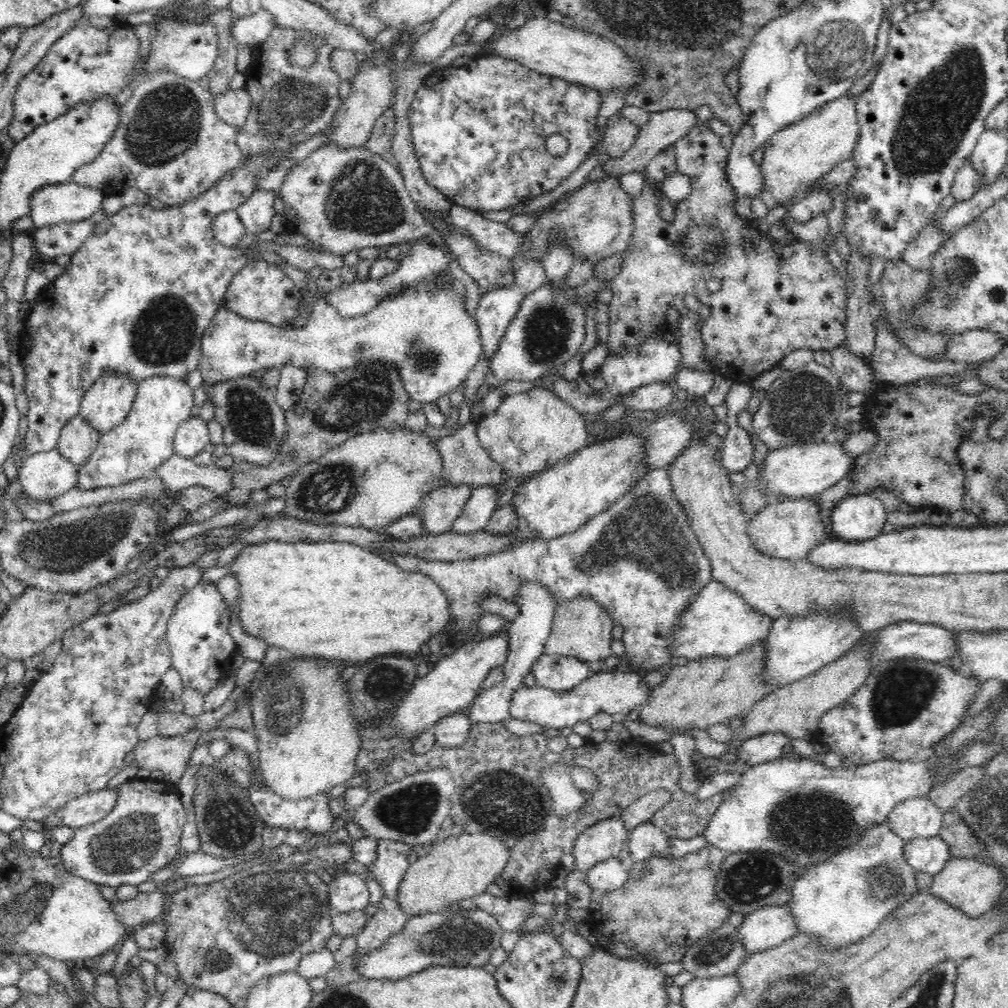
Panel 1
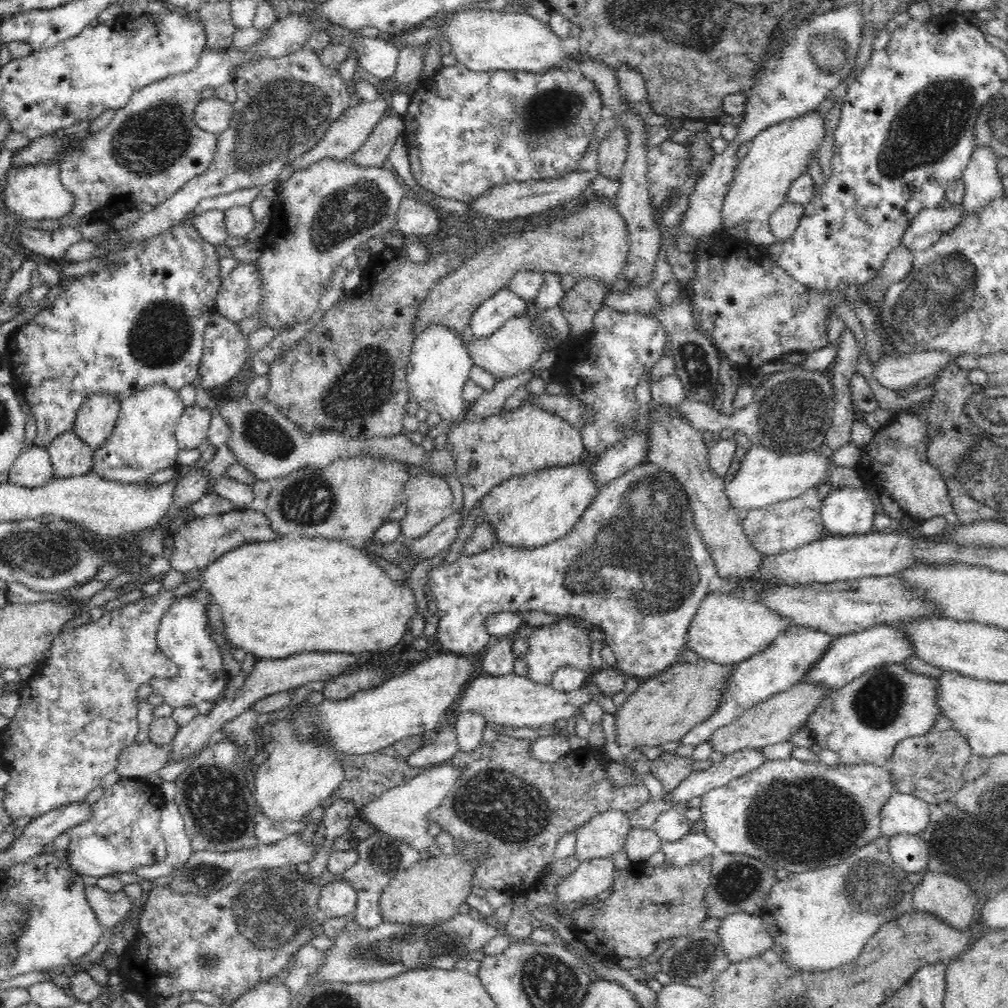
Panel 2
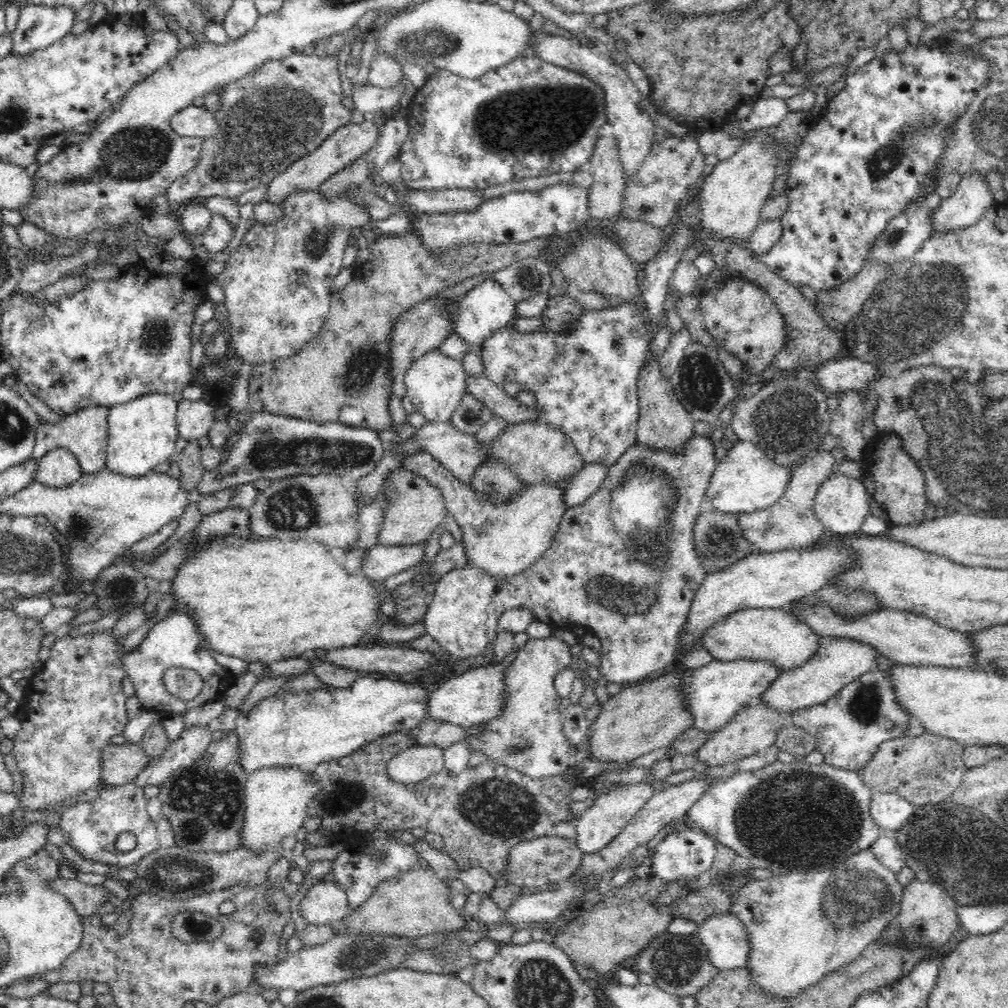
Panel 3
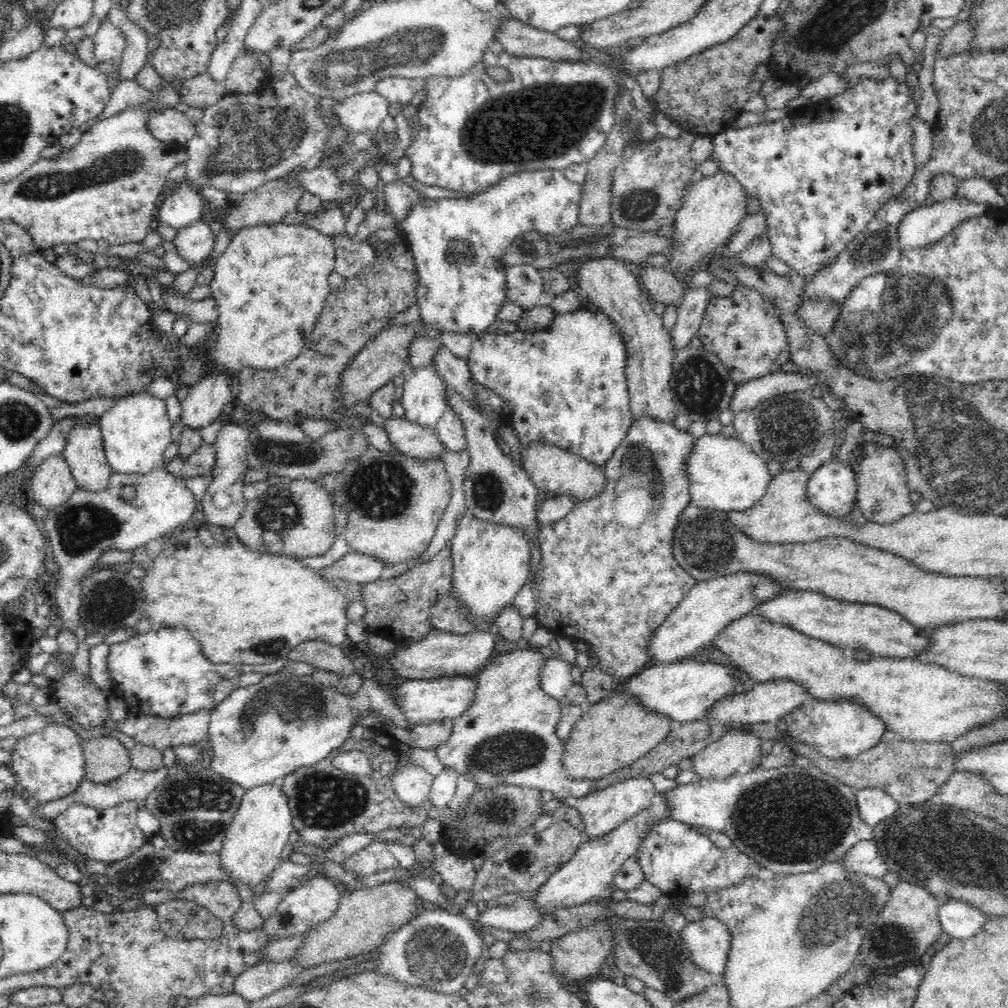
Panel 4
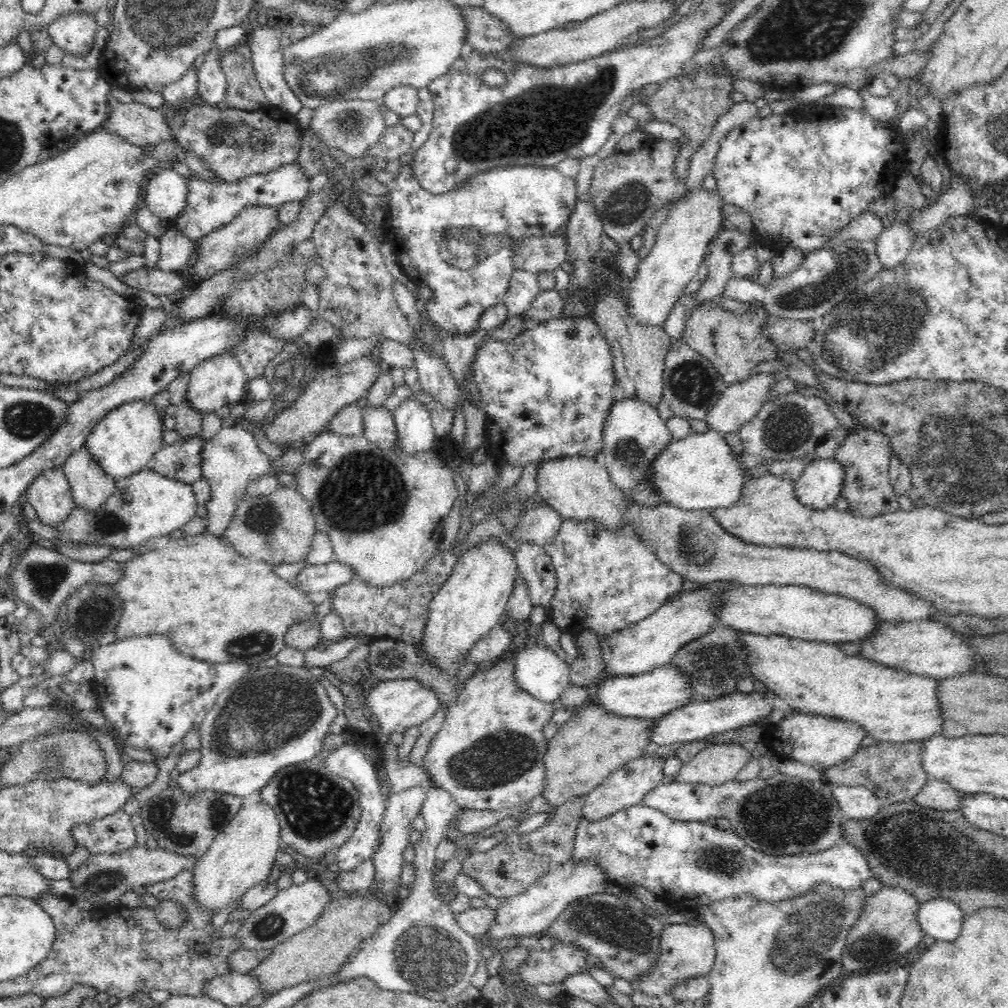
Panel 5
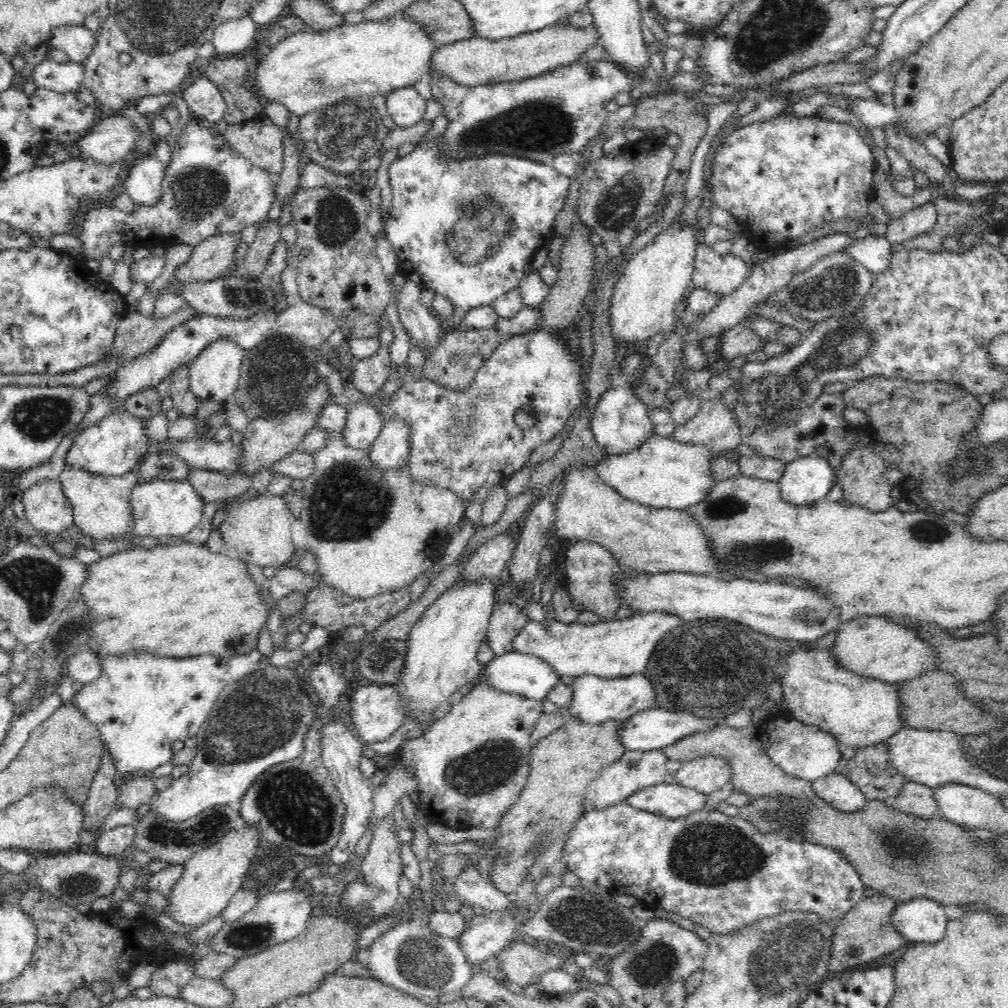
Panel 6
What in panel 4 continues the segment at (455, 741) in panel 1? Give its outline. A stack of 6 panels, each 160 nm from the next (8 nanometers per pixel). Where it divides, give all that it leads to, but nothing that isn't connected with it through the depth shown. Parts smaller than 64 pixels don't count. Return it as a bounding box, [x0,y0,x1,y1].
[392,764,434,806]

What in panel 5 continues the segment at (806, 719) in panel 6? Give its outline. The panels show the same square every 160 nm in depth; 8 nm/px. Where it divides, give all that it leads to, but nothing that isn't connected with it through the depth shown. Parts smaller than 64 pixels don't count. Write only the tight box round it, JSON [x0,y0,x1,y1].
[740,632,943,743]

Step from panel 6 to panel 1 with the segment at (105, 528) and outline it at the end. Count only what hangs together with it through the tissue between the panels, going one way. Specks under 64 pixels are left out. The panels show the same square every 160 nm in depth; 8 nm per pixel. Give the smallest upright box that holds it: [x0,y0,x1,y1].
[79,374,137,432]

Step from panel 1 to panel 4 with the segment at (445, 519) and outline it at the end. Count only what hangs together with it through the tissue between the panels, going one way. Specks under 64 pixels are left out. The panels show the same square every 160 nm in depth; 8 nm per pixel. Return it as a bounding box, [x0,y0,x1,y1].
[318,445,452,569]

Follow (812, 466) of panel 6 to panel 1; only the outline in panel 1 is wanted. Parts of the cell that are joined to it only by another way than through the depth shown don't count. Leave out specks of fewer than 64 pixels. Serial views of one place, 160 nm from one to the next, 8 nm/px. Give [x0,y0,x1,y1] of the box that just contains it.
[830,494,885,542]

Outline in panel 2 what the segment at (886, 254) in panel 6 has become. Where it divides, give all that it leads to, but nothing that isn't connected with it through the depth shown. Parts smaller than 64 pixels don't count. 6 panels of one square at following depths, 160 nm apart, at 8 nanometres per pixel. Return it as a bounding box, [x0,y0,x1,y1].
[961,146,1003,216]

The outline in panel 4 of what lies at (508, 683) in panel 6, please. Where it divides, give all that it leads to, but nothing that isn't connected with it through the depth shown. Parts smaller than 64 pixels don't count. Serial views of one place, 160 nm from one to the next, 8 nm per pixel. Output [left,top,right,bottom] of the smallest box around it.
[540,657,575,700]

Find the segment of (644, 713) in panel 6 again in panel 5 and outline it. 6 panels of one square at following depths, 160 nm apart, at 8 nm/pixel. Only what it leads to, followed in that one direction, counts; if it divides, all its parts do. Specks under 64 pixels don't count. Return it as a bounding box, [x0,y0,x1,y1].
[651,690,778,747]

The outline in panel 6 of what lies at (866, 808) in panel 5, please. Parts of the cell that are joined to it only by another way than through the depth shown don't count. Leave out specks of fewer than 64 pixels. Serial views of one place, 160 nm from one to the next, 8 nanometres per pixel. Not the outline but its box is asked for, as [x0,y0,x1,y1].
[811,771,867,812]

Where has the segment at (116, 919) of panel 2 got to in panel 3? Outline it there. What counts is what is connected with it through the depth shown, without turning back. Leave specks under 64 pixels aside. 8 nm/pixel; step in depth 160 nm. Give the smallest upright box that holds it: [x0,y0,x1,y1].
[47,876,109,917]

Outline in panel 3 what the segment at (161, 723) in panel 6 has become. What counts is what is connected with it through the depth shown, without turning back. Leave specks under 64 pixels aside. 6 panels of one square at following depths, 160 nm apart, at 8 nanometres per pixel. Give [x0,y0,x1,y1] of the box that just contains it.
[121,611,230,715]

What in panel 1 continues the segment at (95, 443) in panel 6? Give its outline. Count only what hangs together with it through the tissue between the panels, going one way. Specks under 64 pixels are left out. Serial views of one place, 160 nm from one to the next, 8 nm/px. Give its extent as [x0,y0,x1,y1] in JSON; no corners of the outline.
[78,376,194,490]

